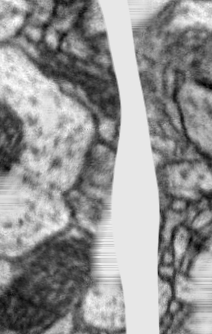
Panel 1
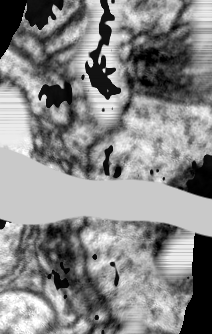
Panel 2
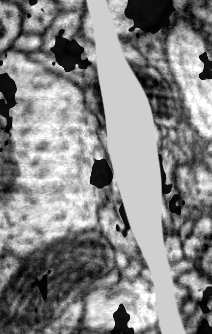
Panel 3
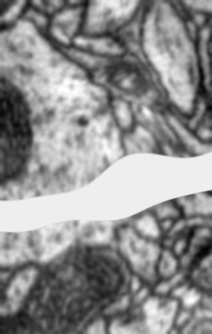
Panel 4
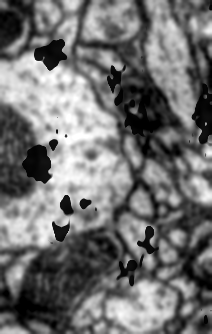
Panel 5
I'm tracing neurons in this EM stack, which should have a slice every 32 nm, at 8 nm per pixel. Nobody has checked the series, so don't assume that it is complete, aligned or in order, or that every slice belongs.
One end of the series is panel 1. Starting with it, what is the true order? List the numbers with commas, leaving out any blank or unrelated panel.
1, 2, 3, 4, 5

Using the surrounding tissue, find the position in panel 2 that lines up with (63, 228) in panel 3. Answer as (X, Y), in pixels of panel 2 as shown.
(165, 109)

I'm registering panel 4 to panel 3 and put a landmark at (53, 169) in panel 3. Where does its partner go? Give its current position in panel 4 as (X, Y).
(56, 135)

